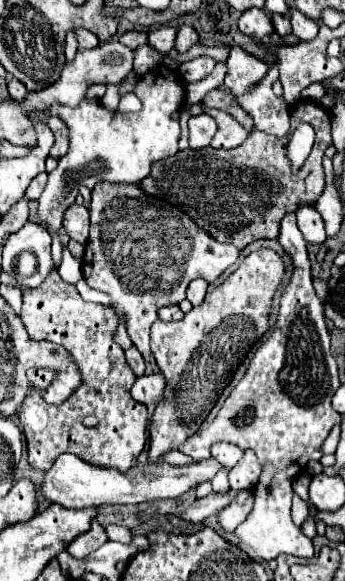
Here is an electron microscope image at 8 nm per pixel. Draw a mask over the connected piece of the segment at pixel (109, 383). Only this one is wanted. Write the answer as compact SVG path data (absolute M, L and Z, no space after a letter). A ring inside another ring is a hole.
M54 271L42 285L24 293L20 317L32 339L62 345L74 357L82 377L78 389L62 405L48 405L42 397L24 399L18 417L26 435L28 463L46 472L60 453L74 453L92 465L114 467L118 471L130 469L146 443L148 411L146 405L136 403L130 395L136 375L126 363L124 349L112 341L118 325L114 309L86 303L76 287L64 283ZM90 415L98 419L98 427L94 429L86 429L82 423Z

